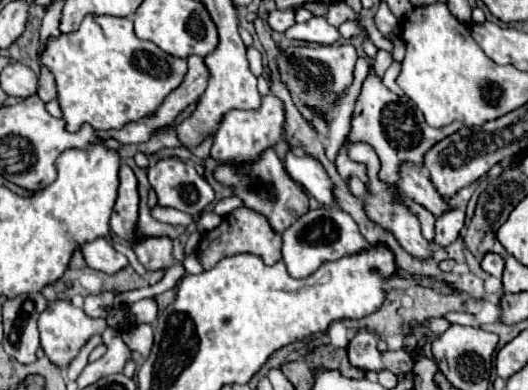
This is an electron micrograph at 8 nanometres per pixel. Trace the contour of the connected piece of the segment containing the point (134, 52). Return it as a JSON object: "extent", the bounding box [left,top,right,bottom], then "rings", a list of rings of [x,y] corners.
{"extent":[39,16,187,132],"rings":[[[85,16],[79,30],[71,34],[49,36],[41,46],[39,62],[53,74],[57,84],[57,102],[63,112],[65,128],[69,132],[79,130],[81,124],[91,124],[95,130],[111,130],[123,126],[123,122],[133,122],[135,118],[143,118],[143,114],[151,114],[151,110],[159,108],[159,102],[179,86],[179,82],[187,74],[187,62],[163,52],[153,42],[141,40],[133,32],[131,18],[117,16]]]}

